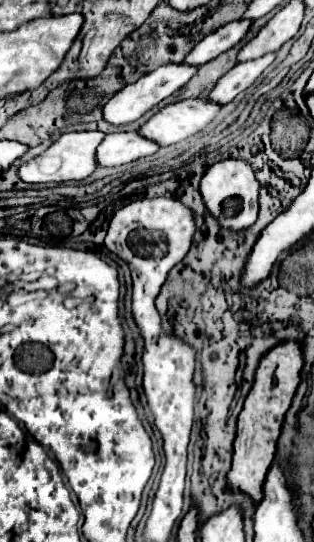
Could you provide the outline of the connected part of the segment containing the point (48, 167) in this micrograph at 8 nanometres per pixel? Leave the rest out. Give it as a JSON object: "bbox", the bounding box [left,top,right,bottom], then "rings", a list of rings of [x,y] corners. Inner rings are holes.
{"bbox":[20,131,104,183],"rings":[[[70,131],[70,133],[62,133],[58,137],[58,141],[54,141],[42,155],[38,155],[36,159],[32,159],[30,163],[24,163],[20,167],[20,179],[28,181],[28,183],[64,183],[64,181],[82,181],[86,177],[90,177],[96,167],[98,167],[98,159],[96,159],[96,149],[102,143],[104,133],[100,131]]]}

